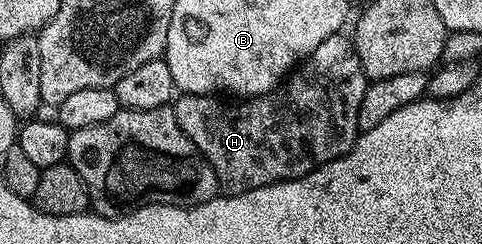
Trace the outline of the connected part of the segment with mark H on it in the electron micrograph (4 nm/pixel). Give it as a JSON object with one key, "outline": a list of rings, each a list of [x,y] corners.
{"outline":[[[339,33],[320,41],[308,58],[281,85],[267,95],[255,95],[245,101],[221,103],[221,98],[212,95],[179,94],[172,106],[180,129],[200,149],[200,153],[212,165],[218,178],[219,188],[227,195],[248,193],[252,189],[299,179],[323,167],[328,161],[346,155],[358,138],[358,110],[368,80],[360,65],[360,57],[354,51],[354,44],[345,34]]]}

